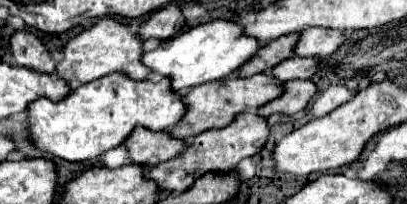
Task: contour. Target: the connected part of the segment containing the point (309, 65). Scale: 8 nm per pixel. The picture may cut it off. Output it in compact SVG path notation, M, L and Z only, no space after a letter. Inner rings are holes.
M290 57L282 63L278 63L278 67L270 69L270 75L274 79L278 79L280 83L286 83L290 79L310 79L316 71L320 69L318 59L302 59L302 57Z

